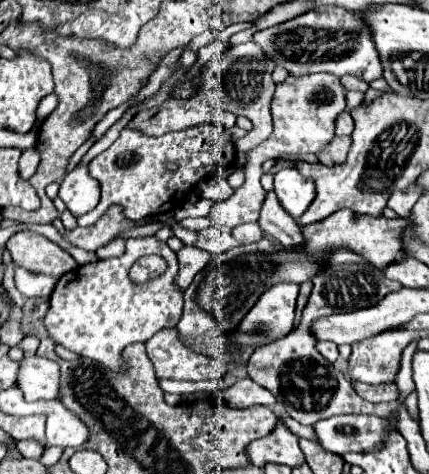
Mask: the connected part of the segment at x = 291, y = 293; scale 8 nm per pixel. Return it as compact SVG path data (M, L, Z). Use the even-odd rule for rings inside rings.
M276 283L272 285L266 293L262 293L262 297L258 299L258 303L248 311L248 315L244 317L240 329L236 331L236 335L230 337L232 343L236 343L236 347L246 349L246 347L262 347L274 339L282 339L292 331L292 323L294 323L294 307L296 307L296 297L298 297L300 285L296 283Z

